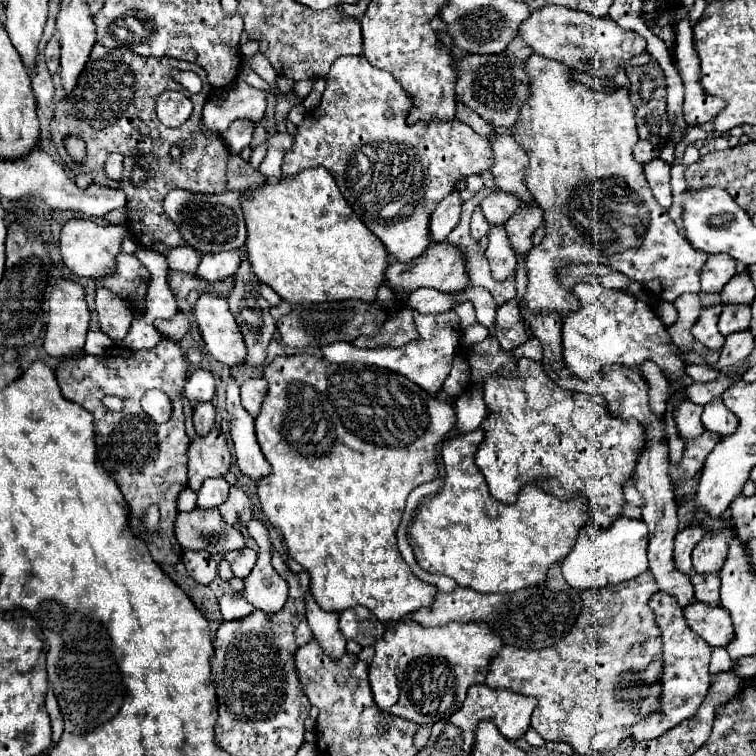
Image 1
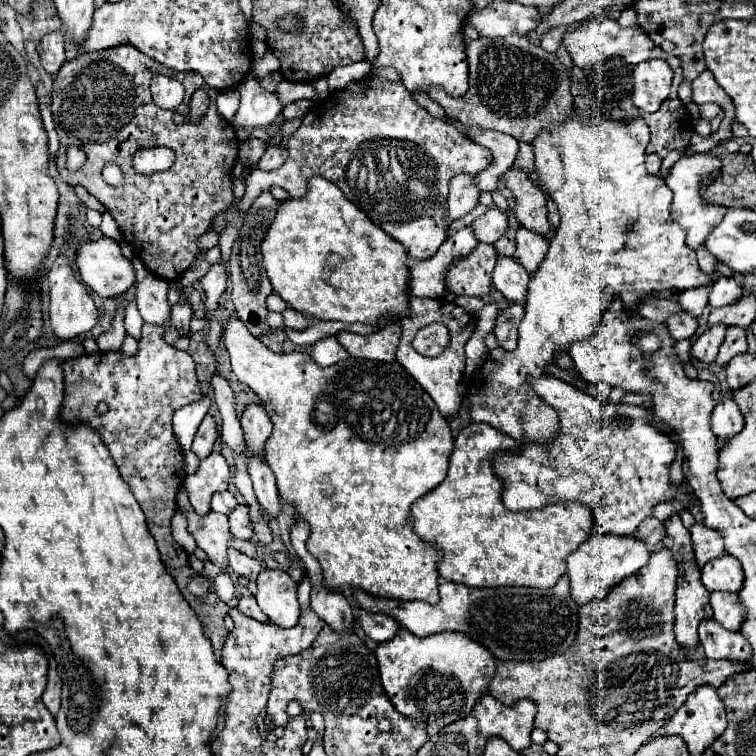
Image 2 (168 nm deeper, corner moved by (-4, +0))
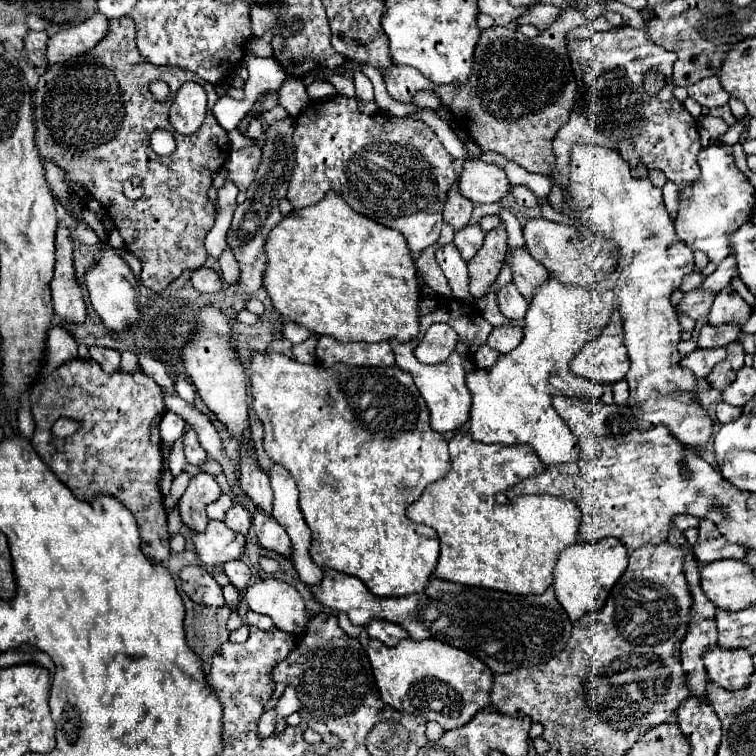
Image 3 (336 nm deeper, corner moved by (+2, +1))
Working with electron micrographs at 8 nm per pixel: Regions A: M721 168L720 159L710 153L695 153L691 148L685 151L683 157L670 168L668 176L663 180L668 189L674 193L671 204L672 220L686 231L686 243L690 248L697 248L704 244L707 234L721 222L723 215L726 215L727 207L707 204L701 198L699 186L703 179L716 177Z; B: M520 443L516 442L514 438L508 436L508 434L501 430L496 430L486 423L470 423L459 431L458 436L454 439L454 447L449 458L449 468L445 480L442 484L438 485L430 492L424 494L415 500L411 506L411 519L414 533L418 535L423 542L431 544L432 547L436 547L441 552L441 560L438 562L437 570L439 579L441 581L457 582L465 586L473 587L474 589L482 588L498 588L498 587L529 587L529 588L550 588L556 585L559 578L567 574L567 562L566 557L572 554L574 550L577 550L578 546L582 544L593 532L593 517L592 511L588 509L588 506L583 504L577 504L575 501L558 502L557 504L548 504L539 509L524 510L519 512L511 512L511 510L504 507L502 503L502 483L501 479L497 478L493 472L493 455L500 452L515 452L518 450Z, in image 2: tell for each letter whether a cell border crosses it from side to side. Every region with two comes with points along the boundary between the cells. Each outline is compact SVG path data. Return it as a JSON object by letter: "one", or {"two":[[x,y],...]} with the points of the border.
{"A":"one","B":"one"}

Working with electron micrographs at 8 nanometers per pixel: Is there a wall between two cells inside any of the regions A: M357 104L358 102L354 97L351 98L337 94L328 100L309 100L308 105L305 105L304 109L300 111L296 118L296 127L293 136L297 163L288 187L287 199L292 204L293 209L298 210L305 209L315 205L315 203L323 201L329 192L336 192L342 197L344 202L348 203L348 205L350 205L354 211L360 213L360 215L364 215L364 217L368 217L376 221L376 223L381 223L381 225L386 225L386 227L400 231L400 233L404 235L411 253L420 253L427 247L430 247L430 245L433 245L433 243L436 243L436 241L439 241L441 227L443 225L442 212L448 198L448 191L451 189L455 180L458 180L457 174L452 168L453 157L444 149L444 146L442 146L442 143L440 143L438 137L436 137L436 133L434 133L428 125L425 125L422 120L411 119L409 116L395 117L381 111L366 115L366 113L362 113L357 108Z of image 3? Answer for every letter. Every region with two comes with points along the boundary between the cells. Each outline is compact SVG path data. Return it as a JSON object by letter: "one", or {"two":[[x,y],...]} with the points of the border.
{"A":"one"}

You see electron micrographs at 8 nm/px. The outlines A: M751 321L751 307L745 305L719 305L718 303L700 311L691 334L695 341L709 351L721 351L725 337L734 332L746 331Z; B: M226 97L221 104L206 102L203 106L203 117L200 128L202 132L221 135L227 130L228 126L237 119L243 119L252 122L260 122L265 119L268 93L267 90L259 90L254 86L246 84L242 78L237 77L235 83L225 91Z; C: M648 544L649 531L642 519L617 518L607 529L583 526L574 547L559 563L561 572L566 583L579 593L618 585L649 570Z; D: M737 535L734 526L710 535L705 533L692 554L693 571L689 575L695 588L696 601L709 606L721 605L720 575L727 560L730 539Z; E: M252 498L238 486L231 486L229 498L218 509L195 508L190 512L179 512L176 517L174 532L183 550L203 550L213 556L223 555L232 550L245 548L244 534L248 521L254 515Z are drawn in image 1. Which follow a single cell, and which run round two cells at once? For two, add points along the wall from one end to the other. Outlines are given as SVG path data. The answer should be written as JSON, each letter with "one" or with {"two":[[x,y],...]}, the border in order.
{"A":{"two":[[723,306],[717,321],[717,327],[725,336]]},"B":"one","C":"one","D":{"two":[[693,571],[698,573],[718,573]]},"E":{"two":[[217,509],[225,523],[229,523],[243,534]]}}

